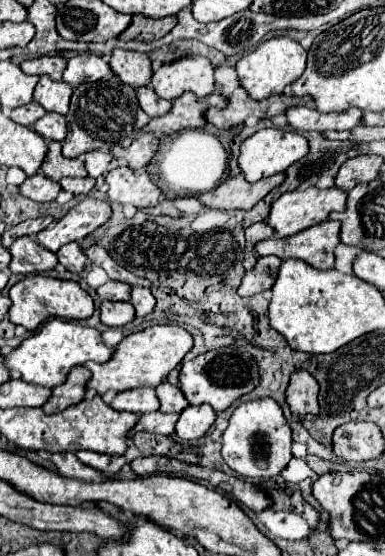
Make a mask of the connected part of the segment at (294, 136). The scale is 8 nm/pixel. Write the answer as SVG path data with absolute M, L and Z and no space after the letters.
M269 127L269 129L259 129L255 135L251 135L249 139L245 139L241 143L241 155L239 155L239 167L245 175L247 181L259 181L263 177L269 177L269 175L275 175L275 173L281 173L285 171L289 165L293 165L295 161L303 159L309 151L309 143L307 139L297 133L297 131L289 131L289 129L275 129L275 127Z

